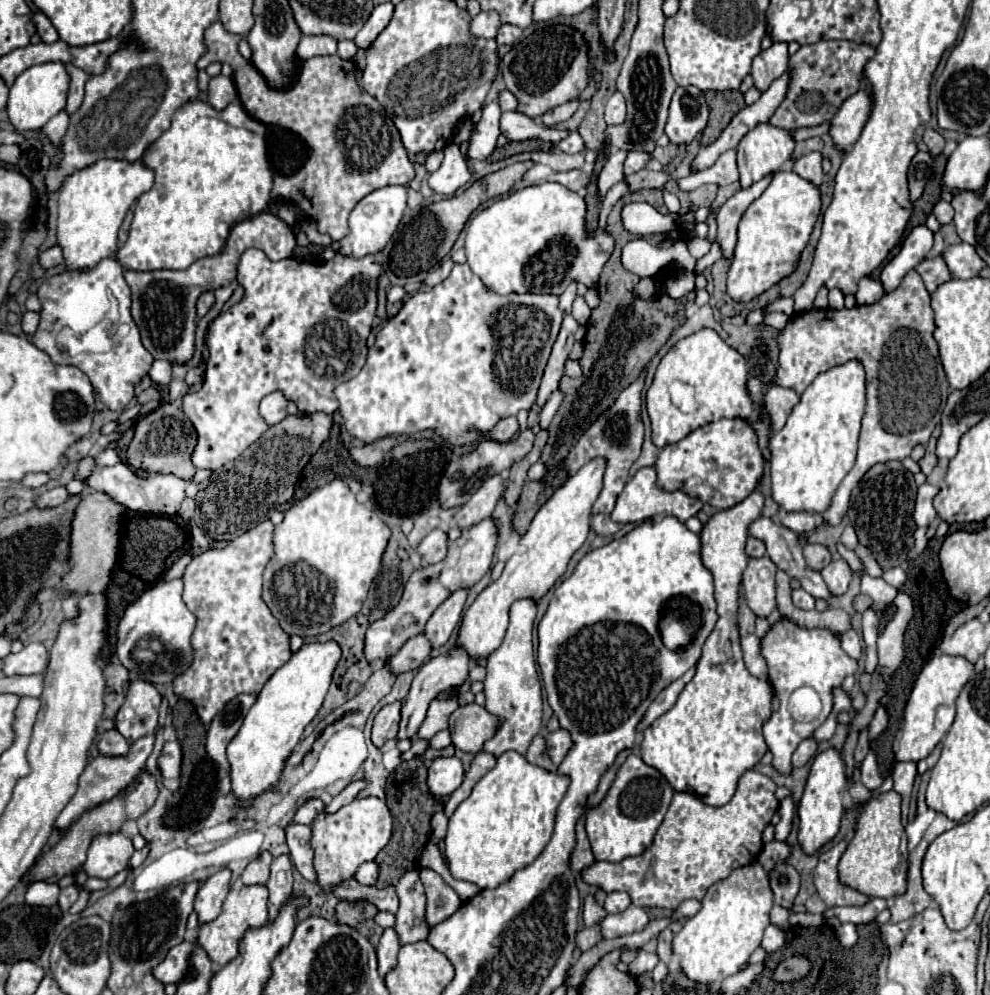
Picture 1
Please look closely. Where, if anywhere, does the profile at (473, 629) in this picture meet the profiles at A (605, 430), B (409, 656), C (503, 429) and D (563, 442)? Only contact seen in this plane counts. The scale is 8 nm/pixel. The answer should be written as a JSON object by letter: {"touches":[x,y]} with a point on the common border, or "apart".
{"A":{"touches":[602,478]},"B":"apart","C":"apart","D":{"touches":[543,504]}}

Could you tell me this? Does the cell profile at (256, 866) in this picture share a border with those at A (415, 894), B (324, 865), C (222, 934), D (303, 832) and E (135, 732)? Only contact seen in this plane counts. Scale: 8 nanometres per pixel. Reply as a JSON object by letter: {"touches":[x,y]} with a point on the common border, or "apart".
{"A":"apart","B":"apart","C":{"touches":[251,884]},"D":"apart","E":"apart"}

